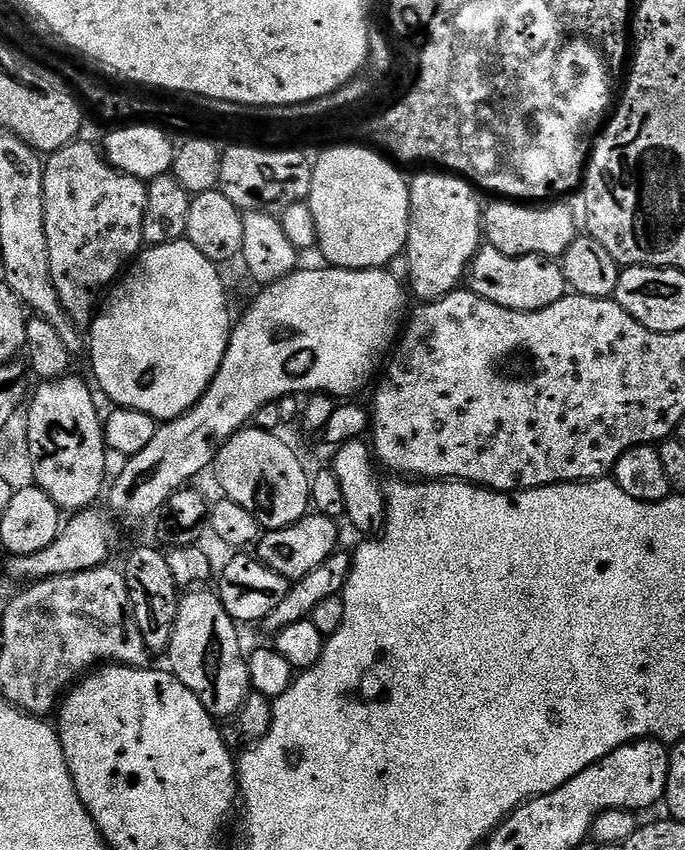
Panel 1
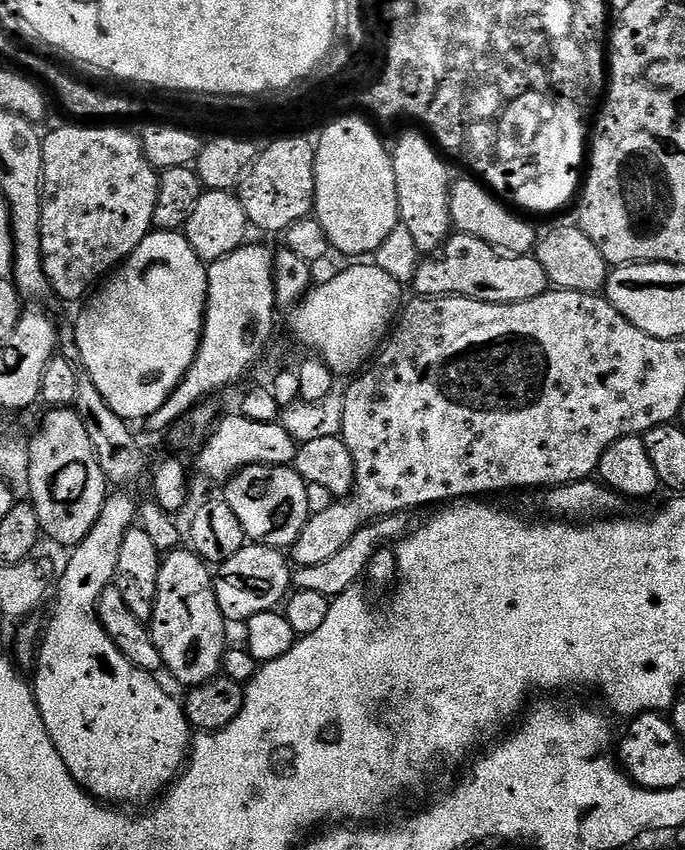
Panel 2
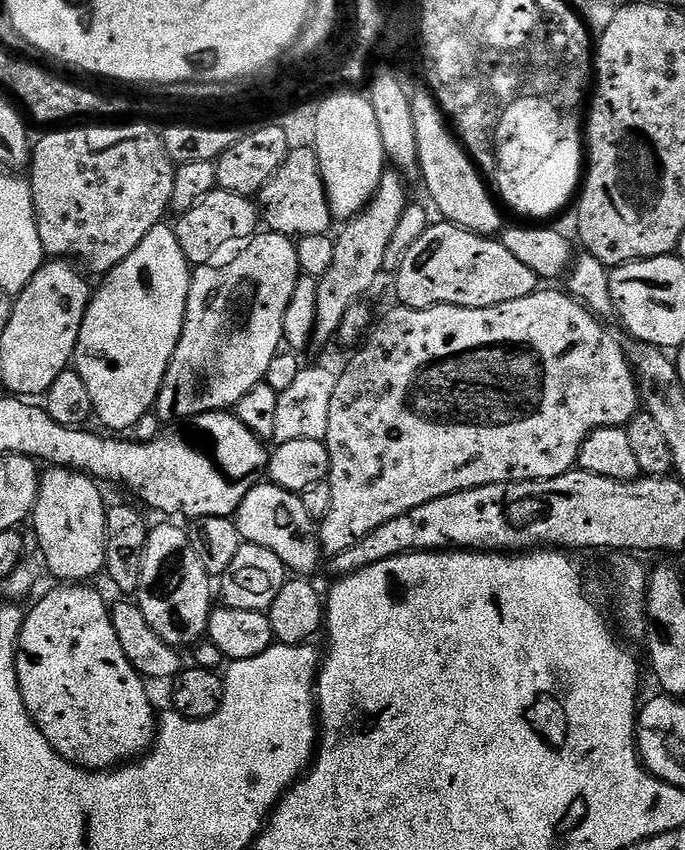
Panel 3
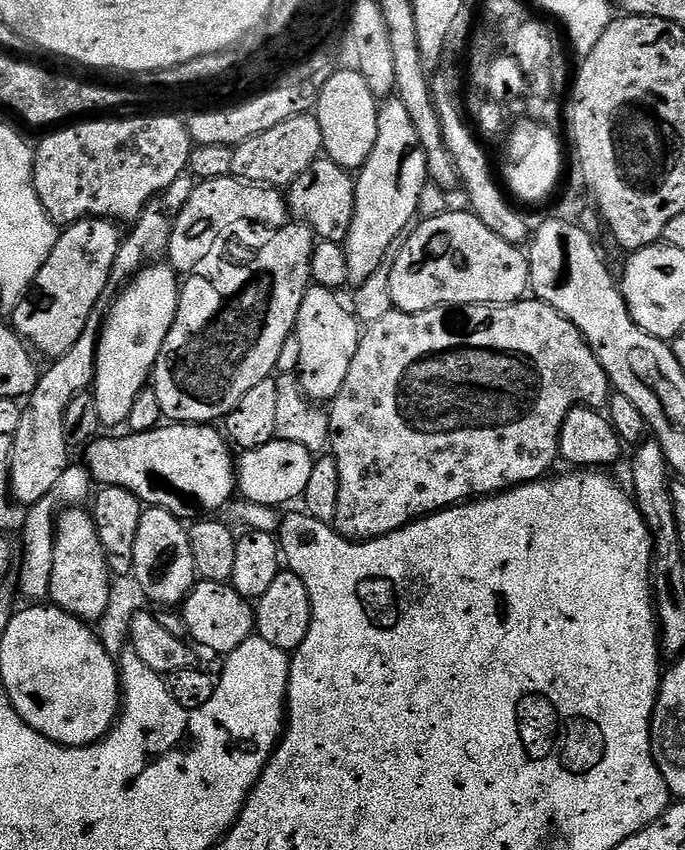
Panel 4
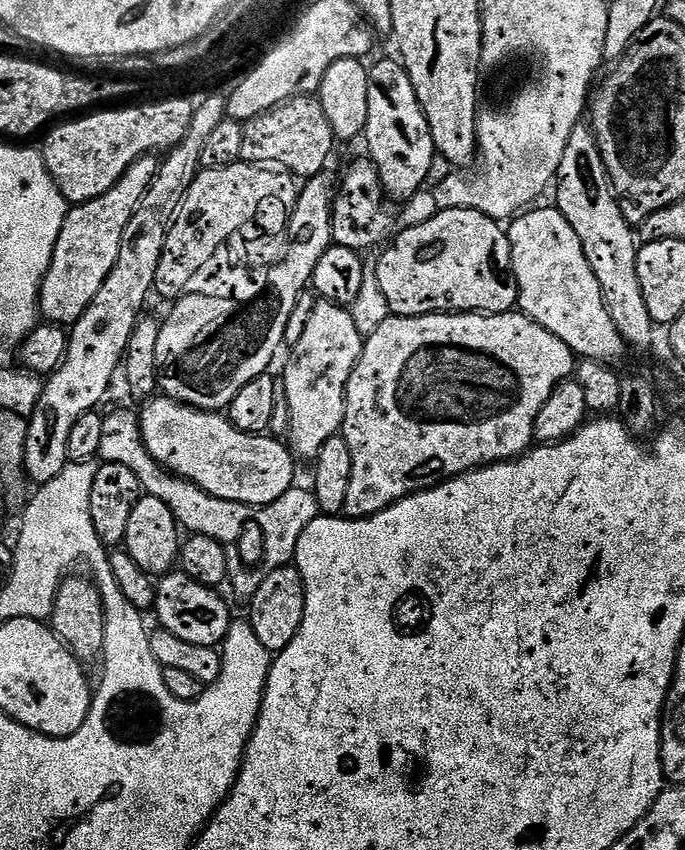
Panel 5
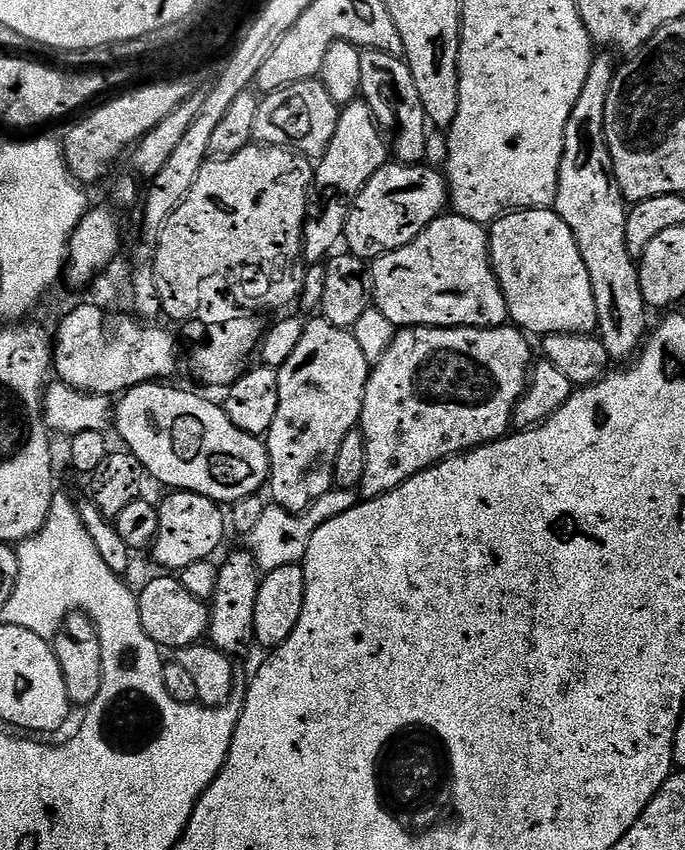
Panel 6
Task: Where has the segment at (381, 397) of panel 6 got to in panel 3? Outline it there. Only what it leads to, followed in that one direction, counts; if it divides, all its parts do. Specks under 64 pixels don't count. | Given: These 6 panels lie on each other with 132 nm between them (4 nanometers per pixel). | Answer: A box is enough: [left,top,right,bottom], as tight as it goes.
[318,290,642,558]

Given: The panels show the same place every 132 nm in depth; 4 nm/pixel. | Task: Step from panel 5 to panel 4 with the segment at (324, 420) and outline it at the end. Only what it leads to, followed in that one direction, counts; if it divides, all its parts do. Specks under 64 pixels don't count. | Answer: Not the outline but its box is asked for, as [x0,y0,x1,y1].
[294,284,362,402]

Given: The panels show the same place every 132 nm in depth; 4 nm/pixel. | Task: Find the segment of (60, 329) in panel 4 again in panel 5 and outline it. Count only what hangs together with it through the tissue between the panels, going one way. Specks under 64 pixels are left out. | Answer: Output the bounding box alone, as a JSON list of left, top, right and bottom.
[40,154,161,326]

